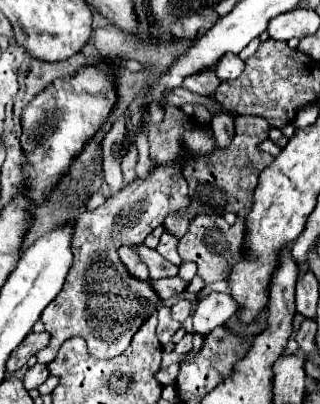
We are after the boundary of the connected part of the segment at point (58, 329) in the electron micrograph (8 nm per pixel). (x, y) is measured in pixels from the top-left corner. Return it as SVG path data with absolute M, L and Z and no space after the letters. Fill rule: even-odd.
M169 165L153 169L143 181L123 187L121 193L111 195L101 207L81 213L73 223L71 251L73 265L67 273L61 293L45 307L41 321L45 331L51 333L47 349L37 353L39 363L49 363L57 355L57 349L67 339L79 335L87 341L89 355L95 359L111 359L121 355L139 325L155 311L159 297L153 293L149 283L137 281L125 275L125 267L119 265L117 249L125 243L143 243L145 237L159 225L163 225L169 213L185 211L189 207L189 187L183 175Z

